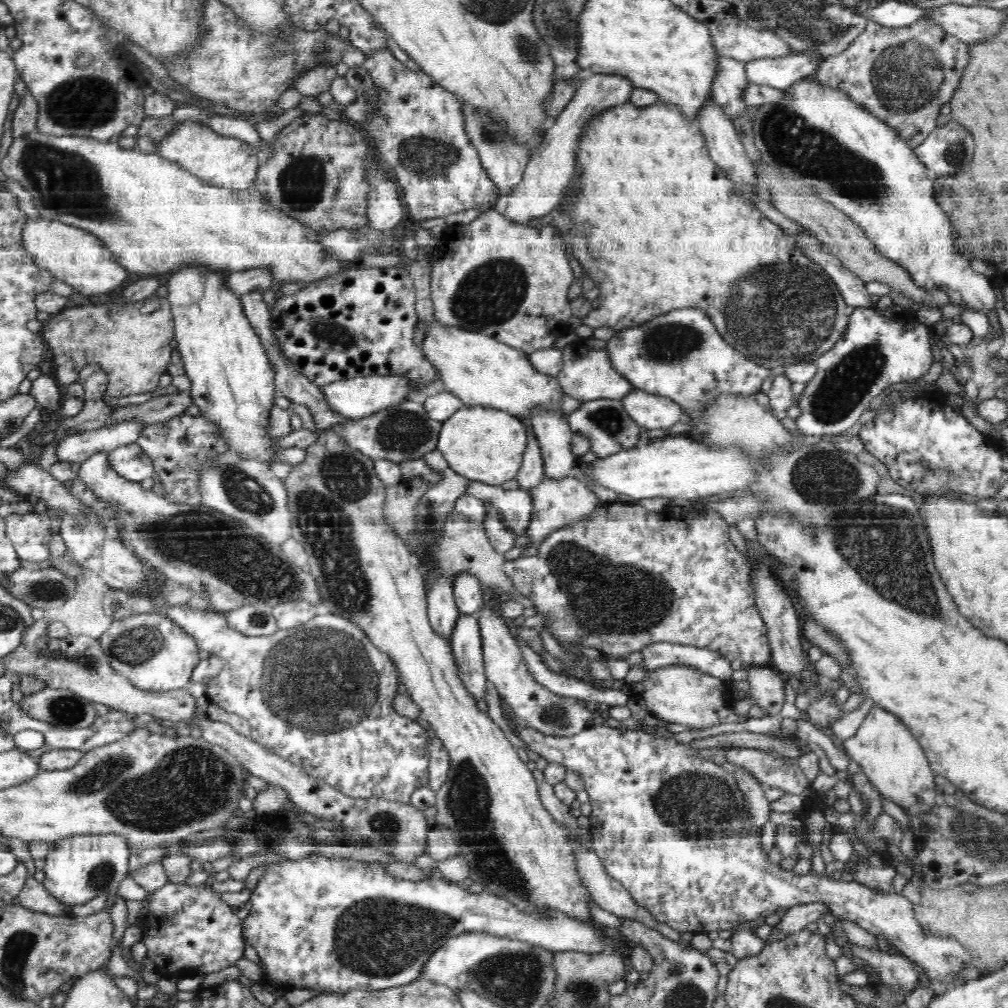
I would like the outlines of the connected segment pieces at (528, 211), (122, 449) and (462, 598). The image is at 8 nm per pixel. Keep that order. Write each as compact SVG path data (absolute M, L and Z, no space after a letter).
M617 73L584 74L576 94L560 112L554 125L546 130L546 136L543 137L538 150L531 154L522 182L512 189L511 194L499 195L495 211L514 223L526 225L530 219L545 216L558 209L575 172L575 152L579 146L579 137L582 136L583 125L595 114L628 102L634 89L635 86L630 83L629 78Z
M137 442L118 446L107 455L112 470L127 481L140 483L140 480L151 477L155 472L152 459Z
M470 571L457 574L453 580L453 595L462 614L477 613L482 606L482 600L485 599L485 591L480 587L480 579Z

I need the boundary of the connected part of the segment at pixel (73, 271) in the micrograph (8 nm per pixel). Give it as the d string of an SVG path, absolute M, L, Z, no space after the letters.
M44 217L28 219L23 225L22 240L27 254L39 268L45 269L49 276L66 282L82 296L109 293L127 278L127 270L115 261L114 255L103 242L94 234L74 225L46 220Z

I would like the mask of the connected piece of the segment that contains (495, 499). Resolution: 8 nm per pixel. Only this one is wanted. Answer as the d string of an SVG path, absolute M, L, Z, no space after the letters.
M469 480L467 494L486 502L496 510L504 524L517 536L525 534L532 518L532 497L524 489L506 490L502 485L490 485Z

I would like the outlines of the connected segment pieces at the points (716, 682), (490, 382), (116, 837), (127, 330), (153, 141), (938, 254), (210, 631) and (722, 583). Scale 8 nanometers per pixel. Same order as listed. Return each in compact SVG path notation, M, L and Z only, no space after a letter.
M672 664L658 668L654 674L648 674L642 682L644 692L642 701L648 712L660 720L670 723L680 723L689 727L689 730L702 730L716 724L743 722L746 717L734 712L733 705L723 698L724 682L708 673L695 670L684 664Z
M434 319L425 328L423 355L441 376L442 382L446 385L446 390L460 397L466 407L484 406L502 409L517 419L526 417L526 419L531 421L533 410L542 407L544 409L552 409L553 412L563 414L567 418L567 415L560 408L560 401L564 392L562 392L557 378L540 374L532 366L528 354L524 354L524 352L507 344L502 344L494 337L486 336L485 333L470 332L470 329L458 328L455 325L445 325L441 321Z
M82 833L57 840L52 845L45 858L45 878L42 881L44 888L60 903L68 907L83 905L92 899L107 892L113 896L117 892L122 879L128 876L128 857L130 856L129 841L119 833Z
M150 296L141 301L131 301L126 306L114 302L86 304L86 306L69 306L61 313L51 315L50 322L42 326L42 336L52 348L54 368L52 376L65 389L78 380L78 373L90 363L99 364L108 375L104 396L118 398L130 394L150 394L157 386L162 374L167 373L173 350L170 342L175 338L173 314L164 298Z
M145 117L138 125L138 132L134 136L138 140L135 146L139 152L154 152L160 149L162 142L176 130L179 122L171 118Z
M813 77L798 80L782 91L782 102L760 105L752 118L754 141L764 162L790 179L804 180L806 184L816 186L827 202L864 229L866 237L878 247L880 254L902 266L917 286L926 291L958 291L962 302L976 311L986 313L994 309L996 294L993 280L974 272L967 257L954 252L953 226L933 198L933 177L906 141L842 91L823 87Z
M185 603L180 604L180 606L166 608L166 617L178 624L187 634L190 634L195 639L198 649L210 653L211 656L226 660L226 667L207 682L206 697L210 699L210 703L217 704L220 708L224 708L226 712L238 714L238 716L248 720L251 728L250 736L258 743L264 745L266 749L270 749L271 752L282 756L282 758L288 758L293 764L301 764L303 770L308 775L317 777L319 781L326 781L326 783L337 788L342 794L352 798L367 799L378 797L390 802L400 801L402 804L408 804L410 803L410 795L416 788L428 785L430 762L430 755L428 755L427 751L430 740L428 733L417 721L413 721L410 717L402 716L401 713L394 711L394 707L392 707L394 698L398 694L399 682L401 682L398 668L394 667L394 662L386 654L378 651L378 648L374 647L366 633L356 624L351 623L350 620L343 619L327 611L319 611L317 616L305 622L305 625L298 627L298 629L279 629L271 636L256 637L247 636L234 628L230 628L226 613L216 612L213 609L192 610Z
M602 502L596 506L595 513L588 518L582 519L573 525L563 525L555 529L544 540L540 541L538 552L532 556L522 557L517 555L516 559L504 564L505 573L513 582L515 589L526 598L533 601L537 613L548 615L547 626L550 633L562 646L567 646L578 651L580 646L587 646L596 649L606 658L625 660L625 657L633 652L642 652L646 646L654 642L670 642L686 646L694 646L722 654L730 661L739 660L744 666L757 668L767 665L771 658L769 644L769 630L759 610L755 606L755 594L751 585L751 568L747 557L736 549L730 535L728 535L729 524L717 509L703 509L702 512L692 516L692 524L678 518L664 518L658 512L648 511L639 503L628 502Z

